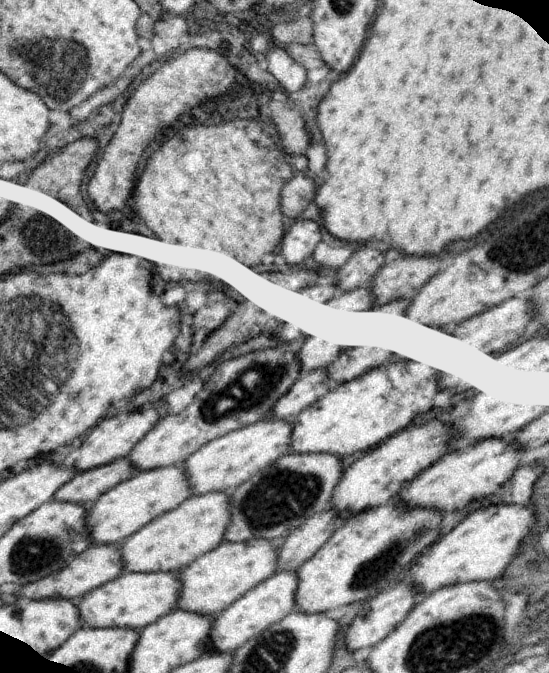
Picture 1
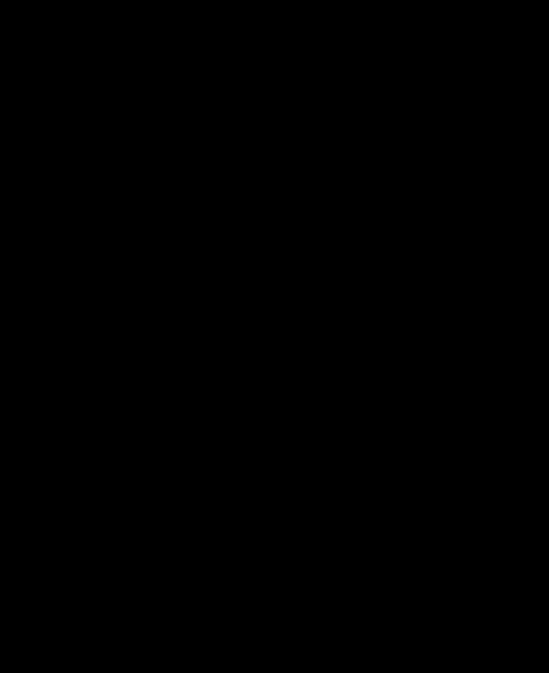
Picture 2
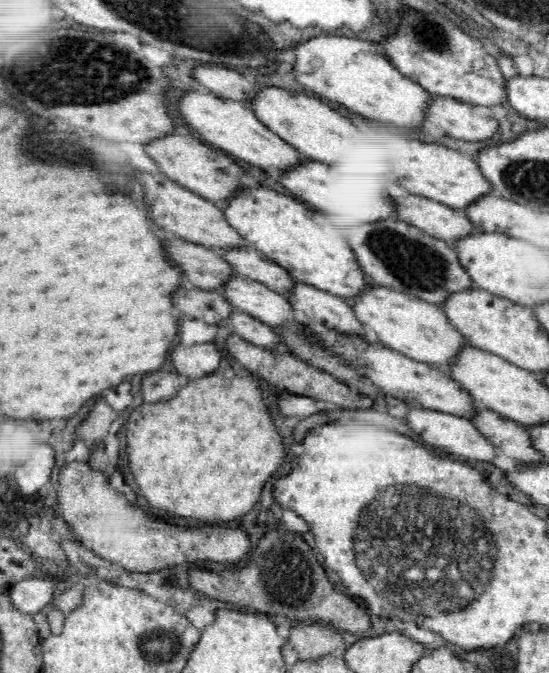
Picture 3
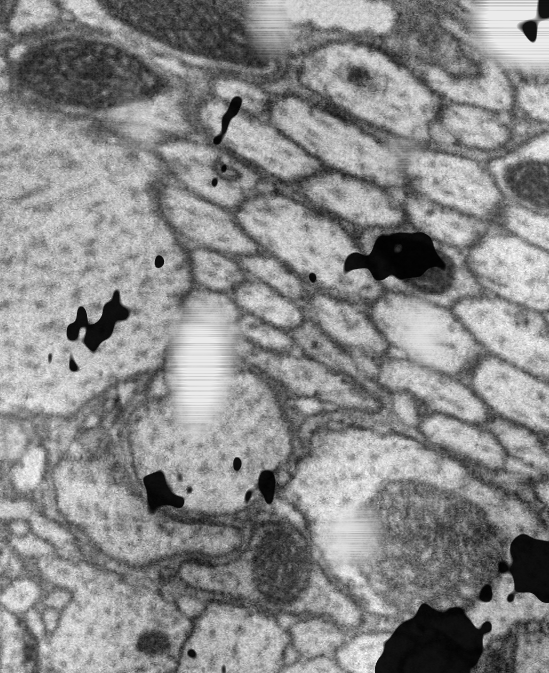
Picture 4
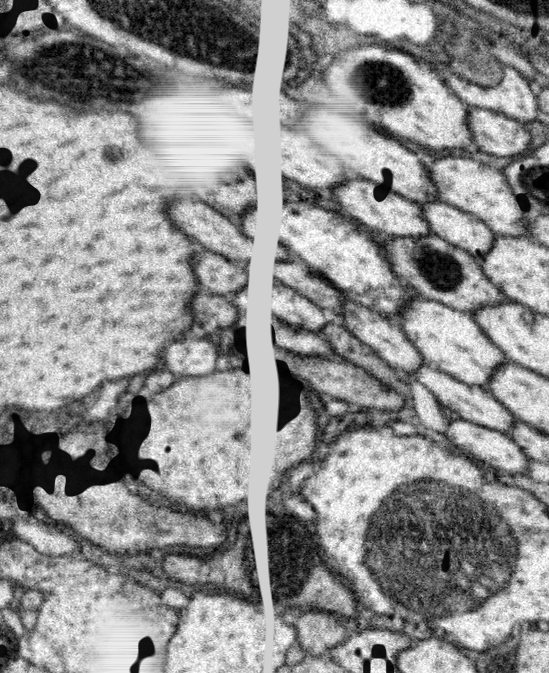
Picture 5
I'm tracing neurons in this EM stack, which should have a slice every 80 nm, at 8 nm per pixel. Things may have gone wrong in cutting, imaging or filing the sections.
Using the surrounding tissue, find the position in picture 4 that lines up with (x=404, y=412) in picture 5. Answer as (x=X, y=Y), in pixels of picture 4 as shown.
(x=386, y=412)

